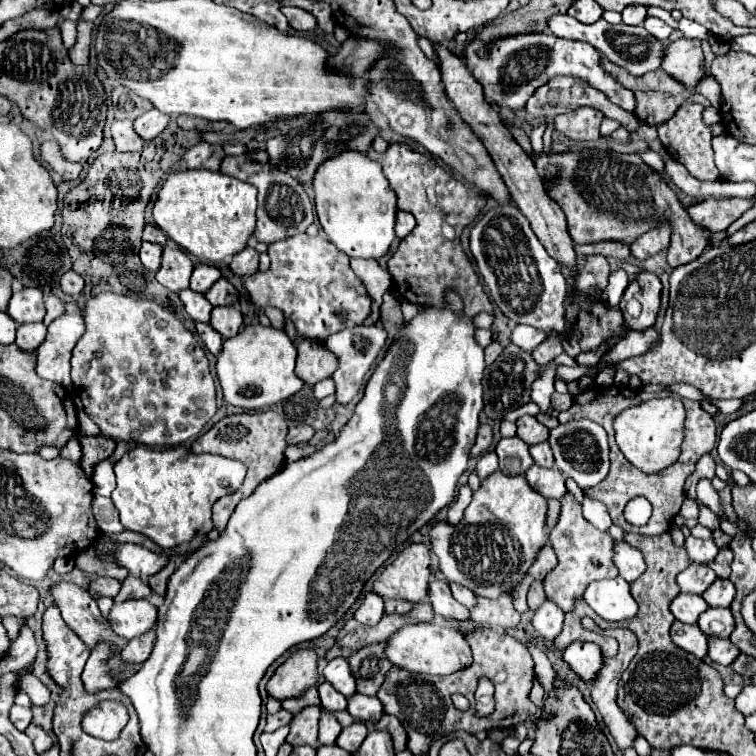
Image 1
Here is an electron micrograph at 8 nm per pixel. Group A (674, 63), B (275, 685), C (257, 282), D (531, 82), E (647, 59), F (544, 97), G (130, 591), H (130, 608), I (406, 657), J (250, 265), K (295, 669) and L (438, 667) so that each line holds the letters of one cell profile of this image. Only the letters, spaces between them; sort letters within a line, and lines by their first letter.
A
B K
C
D
E
F
G
H
I L
J

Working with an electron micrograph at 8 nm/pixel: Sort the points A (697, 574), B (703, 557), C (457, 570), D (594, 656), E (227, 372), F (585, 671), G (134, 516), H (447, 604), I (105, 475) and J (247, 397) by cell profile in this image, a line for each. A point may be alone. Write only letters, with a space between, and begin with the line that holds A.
A
B
C
D F
E J
G
H
I

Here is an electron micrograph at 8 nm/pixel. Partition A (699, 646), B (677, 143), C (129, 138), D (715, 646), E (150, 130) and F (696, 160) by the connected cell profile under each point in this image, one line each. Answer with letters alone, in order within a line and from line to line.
A
B F
C
D
E

